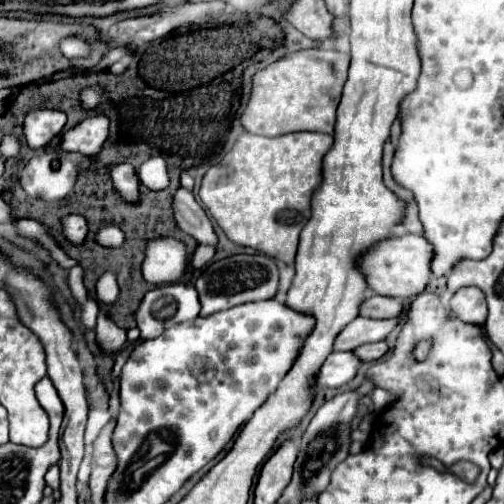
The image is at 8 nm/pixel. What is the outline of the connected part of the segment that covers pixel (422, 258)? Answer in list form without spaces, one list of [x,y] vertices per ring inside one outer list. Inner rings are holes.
[[[402,235],[402,237],[390,237],[384,239],[384,243],[378,243],[372,247],[364,261],[360,261],[364,267],[364,275],[368,279],[368,285],[378,295],[394,297],[394,299],[412,299],[420,295],[430,279],[430,261],[432,261],[432,243],[428,243],[422,235]]]

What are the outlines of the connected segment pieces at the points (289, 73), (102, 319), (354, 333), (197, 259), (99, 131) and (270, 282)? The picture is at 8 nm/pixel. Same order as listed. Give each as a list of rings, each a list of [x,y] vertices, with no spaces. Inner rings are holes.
[[[304,49],[262,69],[254,77],[252,97],[242,115],[244,129],[266,137],[278,137],[294,131],[320,131],[332,135],[336,107],[348,75],[348,63],[350,55],[342,51]]]
[[[106,311],[98,313],[96,319],[96,333],[98,333],[98,343],[106,355],[116,353],[124,343],[126,343],[126,329],[120,329],[108,315]]]
[[[358,317],[344,327],[344,331],[336,337],[334,349],[336,351],[352,351],[364,343],[384,341],[392,329],[400,323],[398,317],[394,319],[366,319]]]
[[[198,245],[196,253],[192,255],[192,267],[194,269],[200,269],[204,267],[216,253],[216,245]]]
[[[92,115],[84,119],[74,129],[62,135],[62,149],[64,151],[78,151],[86,157],[96,159],[108,139],[108,119],[104,115]]]
[[[264,253],[254,255],[234,255],[226,257],[222,261],[212,263],[194,283],[202,311],[200,315],[212,315],[216,311],[224,311],[230,307],[236,307],[240,303],[252,303],[252,301],[264,301],[272,299],[278,291],[278,267],[276,261]]]

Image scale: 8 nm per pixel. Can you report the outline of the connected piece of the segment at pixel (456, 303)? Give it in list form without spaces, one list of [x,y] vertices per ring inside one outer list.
[[[464,287],[460,289],[452,301],[450,301],[450,307],[452,307],[452,313],[464,321],[464,323],[472,323],[472,325],[478,325],[482,331],[484,331],[484,323],[486,323],[486,299],[484,299],[484,293],[476,287]]]

